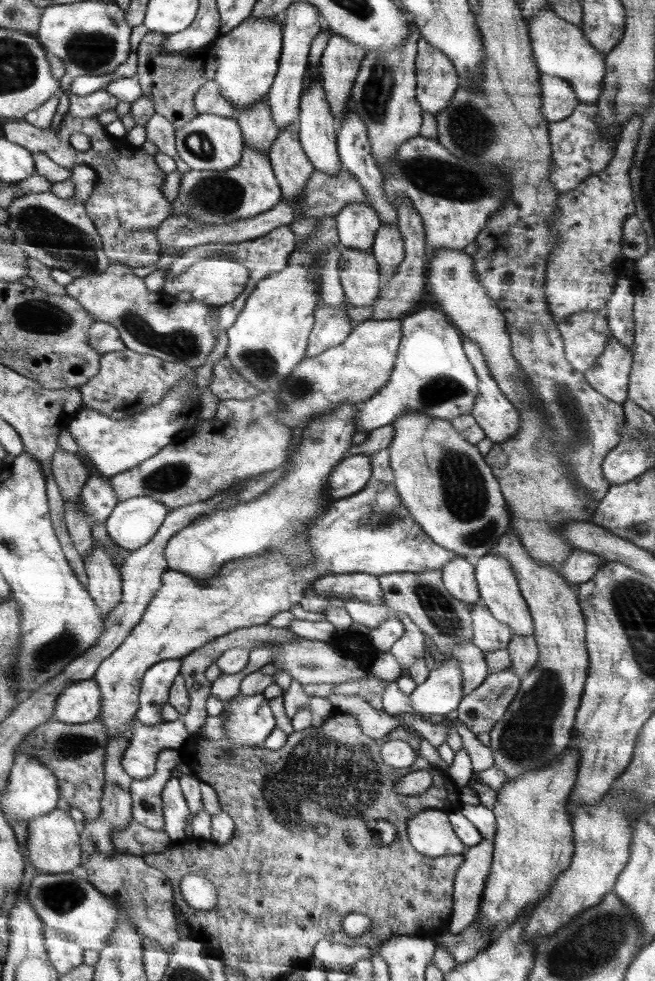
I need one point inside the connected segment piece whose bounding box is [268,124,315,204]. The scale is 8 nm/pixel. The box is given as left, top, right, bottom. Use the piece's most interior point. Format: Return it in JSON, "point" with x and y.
{"point":[292,169]}

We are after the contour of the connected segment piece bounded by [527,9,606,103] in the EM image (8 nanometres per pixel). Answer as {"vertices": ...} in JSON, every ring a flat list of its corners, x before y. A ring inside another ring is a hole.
{"vertices":[[550,9,532,15,527,20,527,27,540,74,557,76,568,81,580,103,594,103,598,100,606,74,606,54,591,45,589,39,582,34,581,28,556,16]]}

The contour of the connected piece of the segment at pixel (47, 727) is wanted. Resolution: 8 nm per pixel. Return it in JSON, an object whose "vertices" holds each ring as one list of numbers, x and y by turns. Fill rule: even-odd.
{"vertices":[[53,718,43,725,33,728,24,742,19,744,18,753,30,753,39,758,44,766,59,780,60,798,65,798,70,806,79,808,85,822,94,822,102,816,103,790,106,782,107,728,96,718,82,724,68,724]]}

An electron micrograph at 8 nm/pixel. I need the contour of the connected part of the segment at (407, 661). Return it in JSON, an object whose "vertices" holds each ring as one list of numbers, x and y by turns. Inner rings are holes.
{"vertices":[[394,610,394,613,403,622,406,631,404,631,404,635,399,640,396,640,390,651,387,652,396,658,396,662,402,669,406,668,408,670,414,662,425,658,424,635,406,613,396,610]]}

